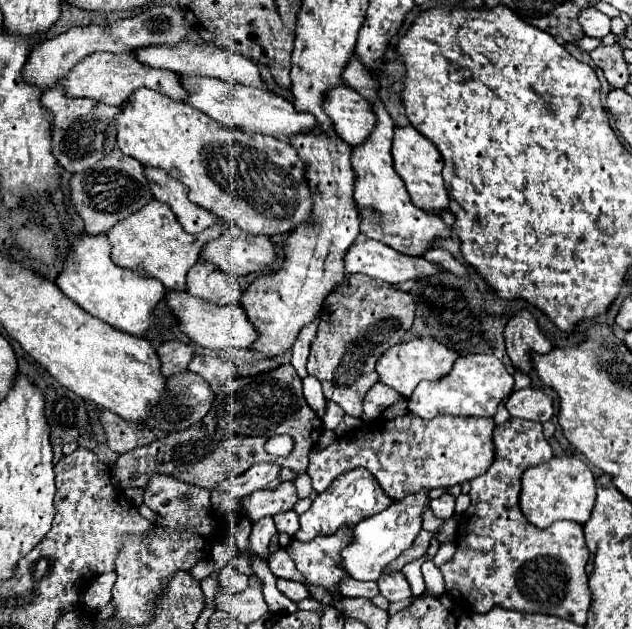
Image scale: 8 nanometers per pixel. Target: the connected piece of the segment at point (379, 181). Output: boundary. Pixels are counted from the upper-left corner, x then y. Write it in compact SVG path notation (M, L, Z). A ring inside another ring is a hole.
M354 55L350 59L350 63L344 67L342 71L342 83L352 87L354 91L358 91L362 97L366 97L376 113L376 123L372 133L368 135L368 139L356 147L352 147L352 169L356 173L354 179L354 201L360 207L360 231L366 233L370 239L382 241L394 249L400 249L406 255L422 255L428 247L432 247L432 241L436 237L446 237L448 231L442 223L440 217L434 217L432 213L428 215L426 211L422 211L420 207L416 207L410 197L408 191L404 187L404 181L396 175L394 167L392 167L392 155L390 155L390 147L392 147L392 135L394 135L394 121L386 111L384 101L378 95L378 81L376 77L370 73L370 69L366 69L366 65Z

